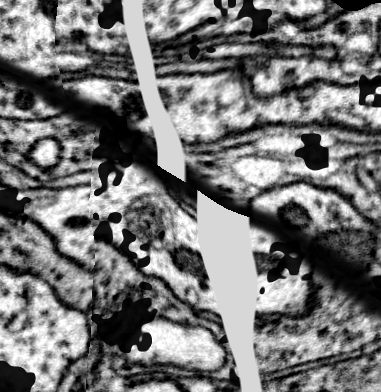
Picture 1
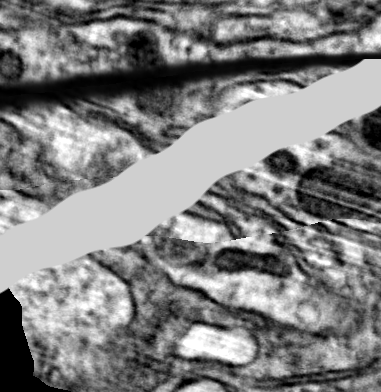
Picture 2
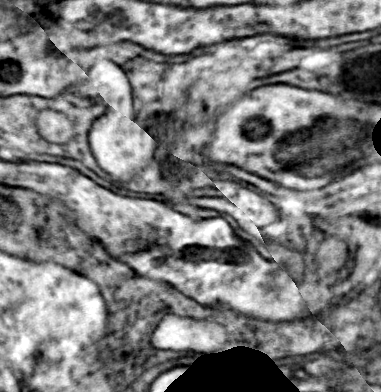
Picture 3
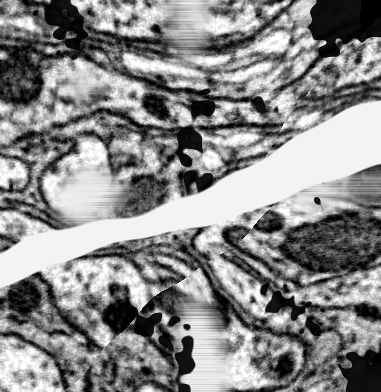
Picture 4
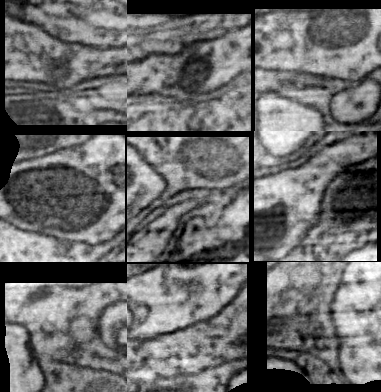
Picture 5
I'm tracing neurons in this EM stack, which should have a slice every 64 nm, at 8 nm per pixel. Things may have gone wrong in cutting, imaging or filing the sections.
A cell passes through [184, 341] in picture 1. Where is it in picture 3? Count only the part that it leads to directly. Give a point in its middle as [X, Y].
[175, 333]

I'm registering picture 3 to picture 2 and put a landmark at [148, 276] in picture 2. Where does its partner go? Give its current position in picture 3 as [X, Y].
[113, 272]

